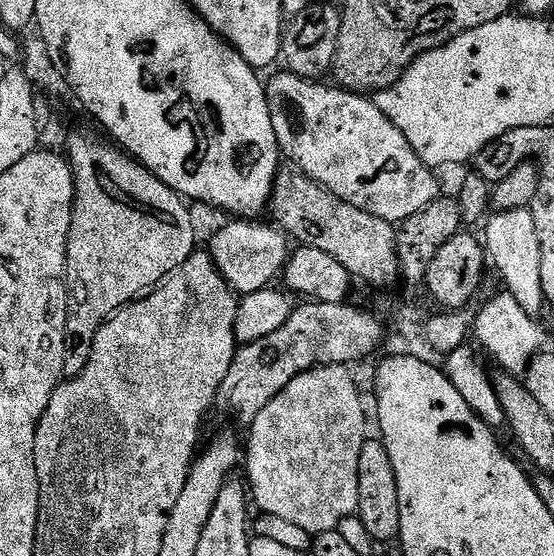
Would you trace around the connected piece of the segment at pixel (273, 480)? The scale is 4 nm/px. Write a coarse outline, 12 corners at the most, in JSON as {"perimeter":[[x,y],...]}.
{"perimeter":[[344,365],[291,379],[243,449],[262,514],[310,535],[359,503]]}

